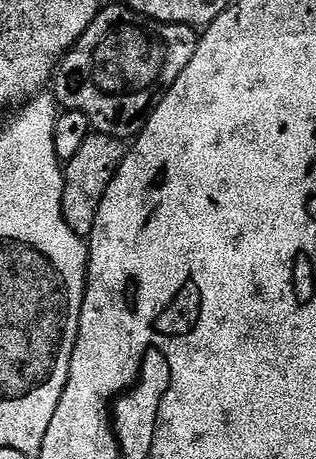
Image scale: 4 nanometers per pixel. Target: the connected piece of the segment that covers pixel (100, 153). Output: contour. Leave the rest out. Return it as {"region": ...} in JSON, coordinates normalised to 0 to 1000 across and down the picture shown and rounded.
{"region":[[[294,283],[250,318],[250,327],[237,327],[237,344],[203,359],[199,475],[244,514],[275,519],[288,501],[301,501],[313,440],[326,440],[326,423],[339,423],[339,405],[351,405],[351,388],[364,388],[399,329],[399,316],[370,298]]]}

